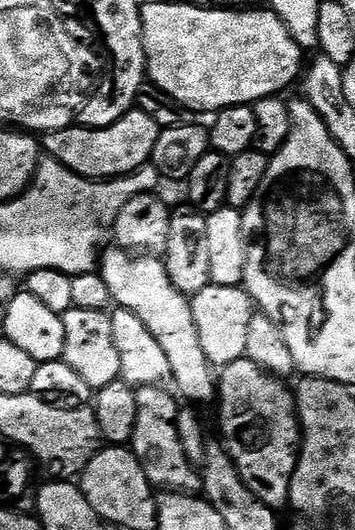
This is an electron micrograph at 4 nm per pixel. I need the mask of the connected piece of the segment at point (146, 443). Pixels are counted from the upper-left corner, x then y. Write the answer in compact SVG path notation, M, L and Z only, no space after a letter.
M158 385L141 386L136 390L138 420L130 449L142 464L153 487L164 492L196 492L201 489L202 474L188 459L186 448L182 446L182 436L176 423L182 406L171 389L168 389L169 391L164 389L168 388Z

